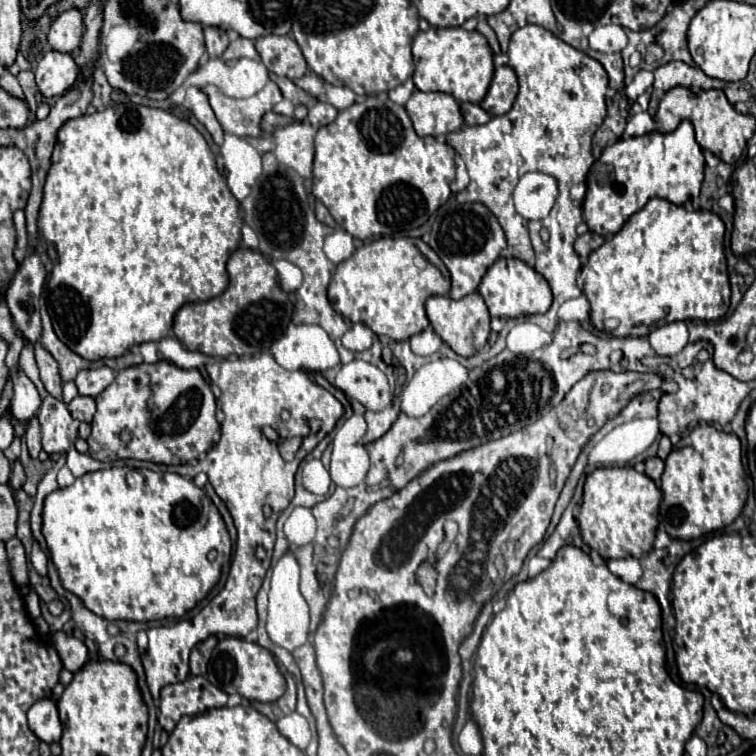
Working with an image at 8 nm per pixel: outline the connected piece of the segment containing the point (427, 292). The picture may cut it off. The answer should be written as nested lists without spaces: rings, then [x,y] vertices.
[[[404,236],[381,237],[363,244],[355,254],[341,262],[329,282],[329,302],[333,310],[351,322],[363,322],[377,336],[409,340],[429,326],[425,300],[433,294],[447,294],[451,284],[429,260],[421,262],[415,239]]]

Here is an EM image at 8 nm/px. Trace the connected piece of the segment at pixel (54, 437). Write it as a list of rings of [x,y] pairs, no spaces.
[[[53,396],[43,398],[37,420],[41,424],[43,450],[47,454],[65,454],[75,444],[77,434],[71,430],[73,418],[63,400],[57,400]]]

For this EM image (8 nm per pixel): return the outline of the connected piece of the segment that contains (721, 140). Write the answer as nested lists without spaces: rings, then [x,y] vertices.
[[[677,86],[661,98],[655,120],[659,124],[659,130],[663,130],[663,132],[673,132],[681,120],[689,120],[695,128],[695,136],[697,136],[699,146],[713,152],[717,158],[721,158],[727,164],[735,162],[743,154],[747,140],[755,132],[755,118],[751,114],[735,112],[735,108],[729,104],[727,96],[721,90],[693,92],[693,90],[687,90],[683,86]]]

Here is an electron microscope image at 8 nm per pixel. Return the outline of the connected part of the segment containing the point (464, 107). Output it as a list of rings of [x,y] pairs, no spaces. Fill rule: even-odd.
[[[463,102],[461,104],[461,114],[463,114],[467,126],[485,124],[489,120],[489,114],[479,104],[471,104],[471,102]]]

